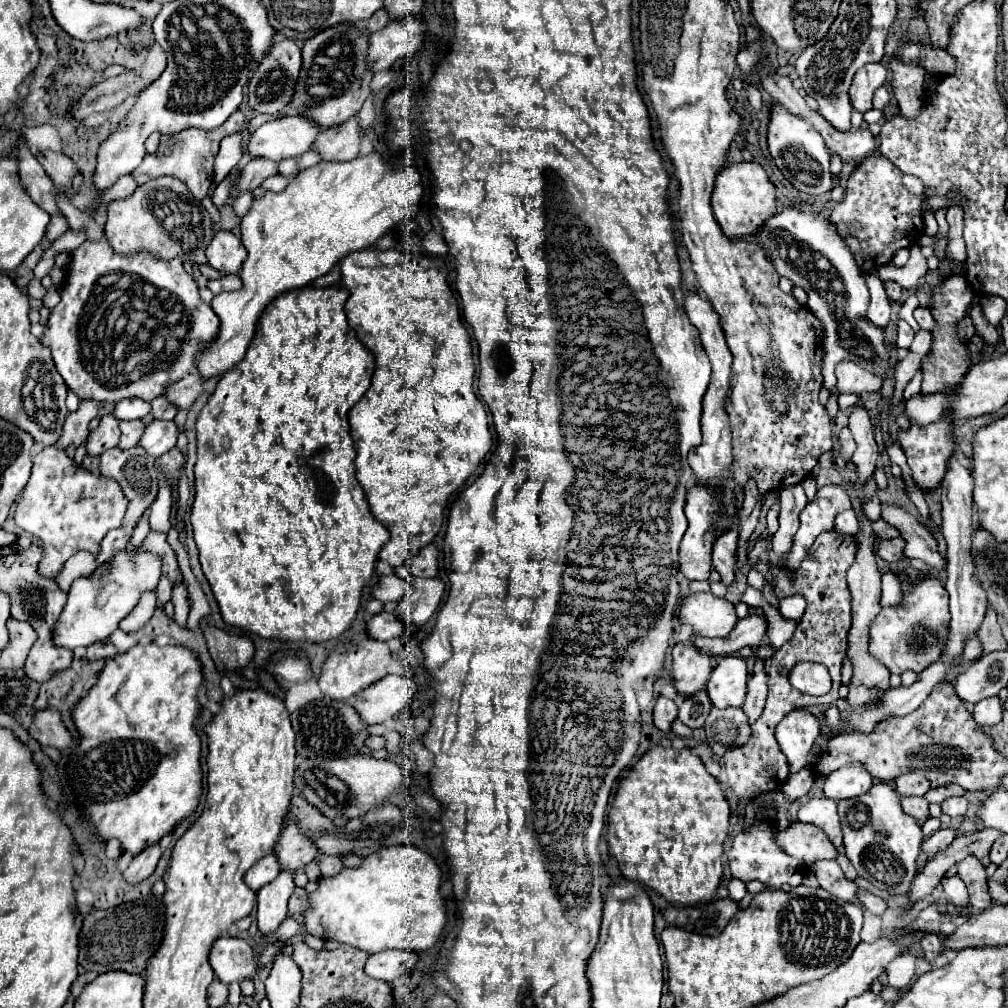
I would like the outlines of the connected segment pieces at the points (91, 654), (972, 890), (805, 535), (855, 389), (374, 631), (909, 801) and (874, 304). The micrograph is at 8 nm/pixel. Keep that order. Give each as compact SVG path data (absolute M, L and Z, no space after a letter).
M102 640L102 642L96 642L88 648L86 652L86 660L98 660L98 658L114 658L118 654L116 646L110 642L110 640Z
M966 856L962 862L956 864L958 876L968 888L972 914L984 910L990 906L990 894L988 894L988 876L984 864L976 856Z
M838 484L822 486L816 494L814 502L808 502L808 506L800 514L800 528L794 536L792 552L786 556L786 568L790 572L798 570L800 562L804 560L808 548L814 544L814 540L824 532L834 528L834 518L852 508L850 498L846 490Z
M840 362L836 366L836 388L838 392L850 392L850 394L862 394L862 392L878 392L882 386L882 380L878 376L872 376L872 372L856 366L854 362Z
M380 612L368 622L368 634L384 642L388 642L390 638L400 638L404 634L404 622L402 618L398 618L398 614Z
M900 798L902 800L902 808L906 814L914 816L916 820L928 820L928 800L926 798Z
M876 272L866 274L866 284L870 288L870 308L868 318L880 326L888 326L892 314L892 300L886 296L884 284Z

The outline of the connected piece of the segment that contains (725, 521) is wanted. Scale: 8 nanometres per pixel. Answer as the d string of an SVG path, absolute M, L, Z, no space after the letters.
M698 482L688 490L686 496L686 518L688 518L688 530L680 544L680 572L690 580L708 580L712 570L712 548L718 536L722 536L726 530L740 524L738 518L740 508L736 506L736 494L728 486L712 486Z

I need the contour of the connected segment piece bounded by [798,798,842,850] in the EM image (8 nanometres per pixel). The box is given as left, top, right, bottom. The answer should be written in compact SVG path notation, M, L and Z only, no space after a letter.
M830 798L808 800L798 810L798 820L822 828L828 834L828 838L832 840L832 844L838 850L842 850L842 828L840 828L840 818L838 818L834 800L830 800Z

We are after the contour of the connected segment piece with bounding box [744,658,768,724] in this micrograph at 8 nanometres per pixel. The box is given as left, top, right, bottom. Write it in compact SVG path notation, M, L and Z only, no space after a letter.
M756 658L754 674L748 684L748 700L744 702L744 712L750 718L750 724L762 714L766 702L766 682L768 682L768 674L764 668L764 658Z

